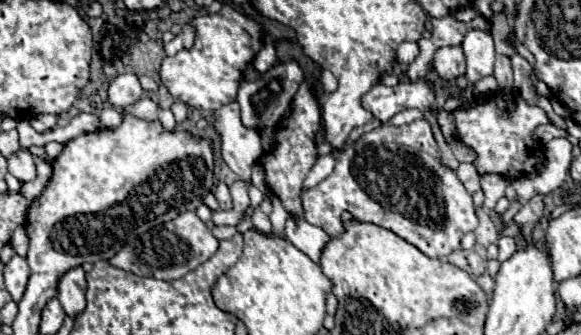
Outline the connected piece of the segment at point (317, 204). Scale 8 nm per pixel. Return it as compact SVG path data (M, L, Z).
M417 120L399 128L379 126L377 130L363 134L357 142L353 142L345 150L337 152L337 164L333 174L303 194L303 210L305 210L305 220L309 224L323 228L329 236L341 234L343 230L341 214L349 210L361 222L371 222L395 232L409 244L417 246L429 258L445 258L447 254L459 248L459 242L467 232L477 228L477 216L471 194L457 180L455 172L441 162L437 142L425 120Z

